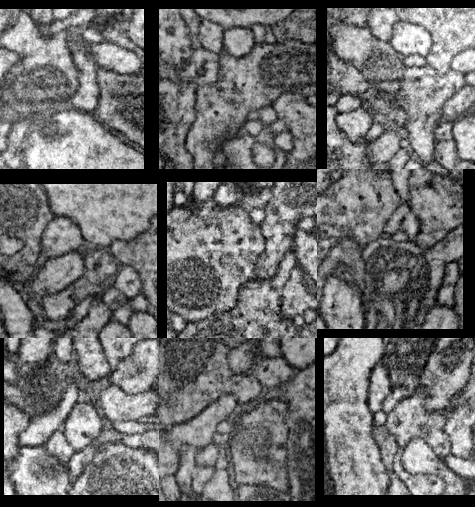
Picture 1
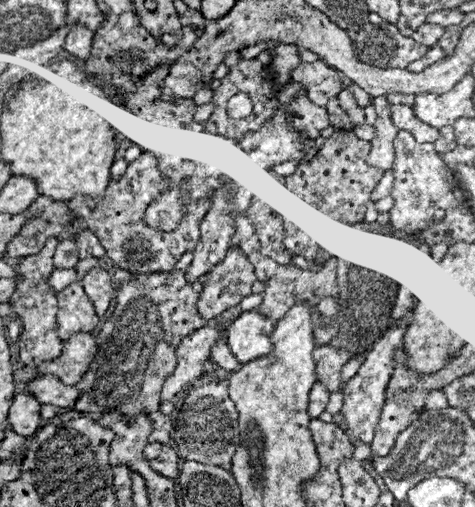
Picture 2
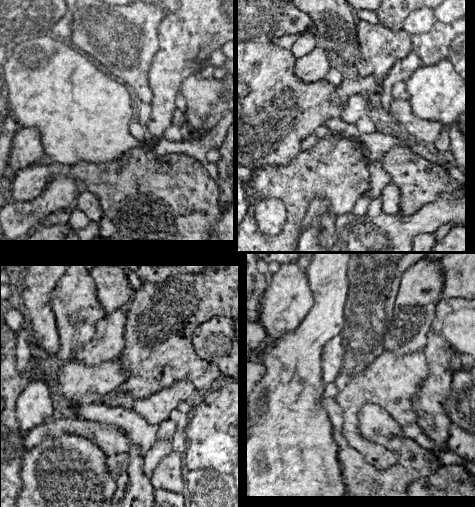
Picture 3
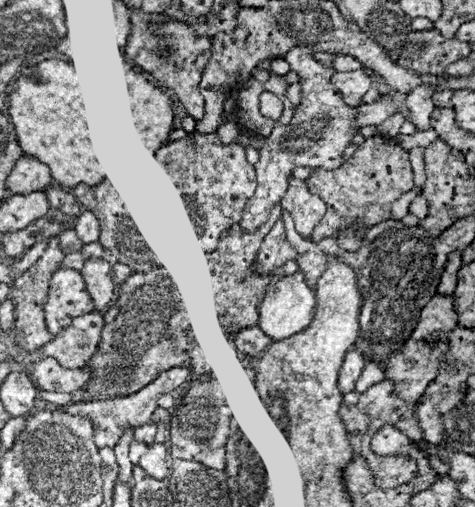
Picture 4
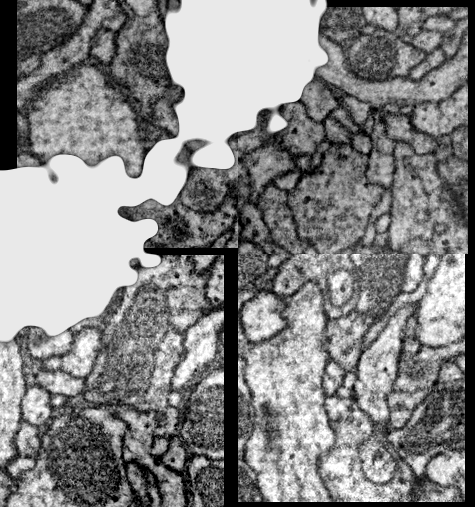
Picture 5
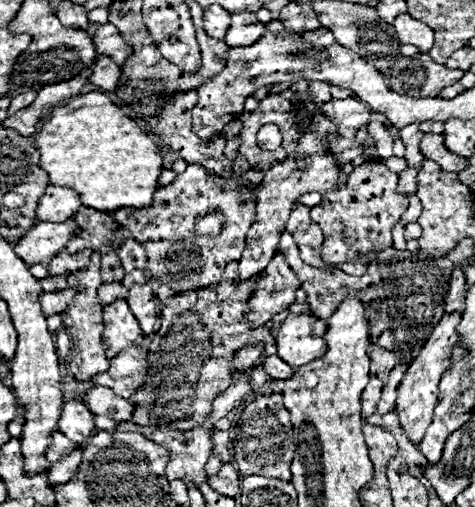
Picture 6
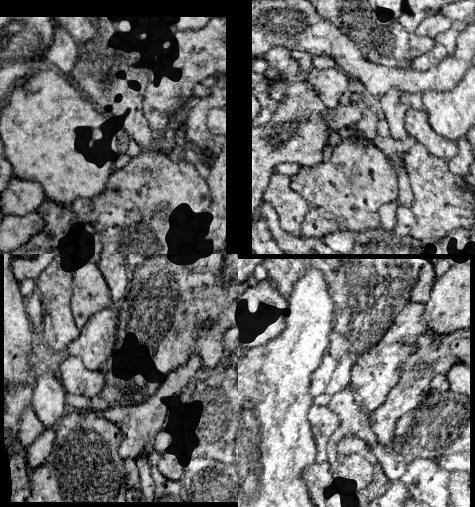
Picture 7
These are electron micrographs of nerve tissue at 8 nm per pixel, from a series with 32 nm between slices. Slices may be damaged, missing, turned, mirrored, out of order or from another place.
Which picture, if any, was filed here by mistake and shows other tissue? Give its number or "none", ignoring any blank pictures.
none

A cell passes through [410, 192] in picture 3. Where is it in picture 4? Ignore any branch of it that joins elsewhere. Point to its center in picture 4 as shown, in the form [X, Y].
[454, 190]

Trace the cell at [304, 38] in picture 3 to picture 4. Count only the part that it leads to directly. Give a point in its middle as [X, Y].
[342, 64]

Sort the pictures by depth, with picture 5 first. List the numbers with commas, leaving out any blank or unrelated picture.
5, 2, 6, 7, 4, 1, 3

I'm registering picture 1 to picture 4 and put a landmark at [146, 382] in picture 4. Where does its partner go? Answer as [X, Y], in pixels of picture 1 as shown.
[200, 411]

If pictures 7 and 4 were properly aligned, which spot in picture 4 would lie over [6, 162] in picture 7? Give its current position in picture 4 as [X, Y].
[14, 144]

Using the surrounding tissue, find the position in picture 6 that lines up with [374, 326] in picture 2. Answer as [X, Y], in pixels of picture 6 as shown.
[426, 320]

